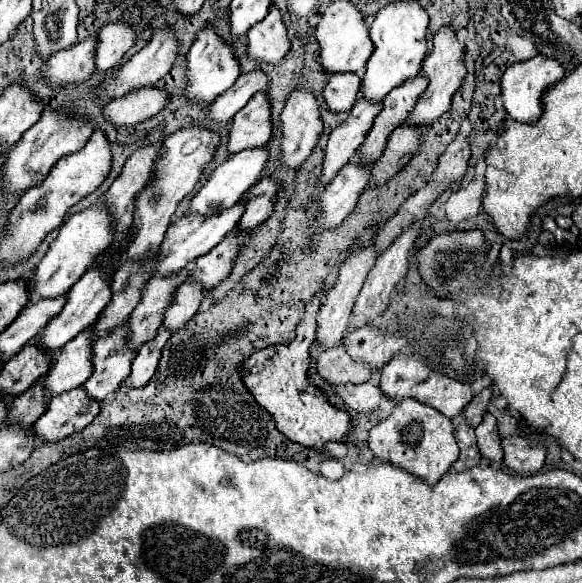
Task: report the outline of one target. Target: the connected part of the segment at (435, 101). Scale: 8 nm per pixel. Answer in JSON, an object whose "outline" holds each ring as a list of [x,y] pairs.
{"outline":[[[441,27],[433,37],[433,49],[429,51],[429,55],[423,61],[423,75],[427,75],[429,85],[421,93],[421,97],[419,97],[413,113],[409,115],[407,123],[411,123],[411,125],[429,125],[435,119],[439,119],[451,107],[451,97],[461,87],[463,77],[467,73],[465,63],[463,63],[463,55],[465,55],[465,45],[459,43],[455,31],[451,27]]]}

